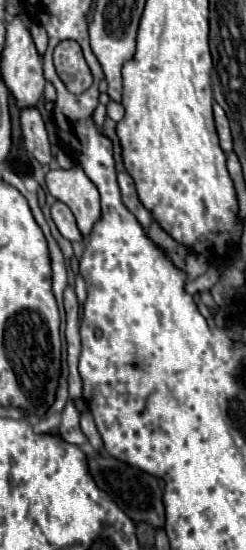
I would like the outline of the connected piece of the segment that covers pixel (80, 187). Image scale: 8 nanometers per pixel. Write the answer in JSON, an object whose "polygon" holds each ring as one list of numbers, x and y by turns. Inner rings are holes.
{"polygon":[[81,166,69,170,55,168,49,170,45,180,49,192,71,208,83,238,87,238,91,228,101,218,101,206,99,206,99,192,87,178,83,168]]}

